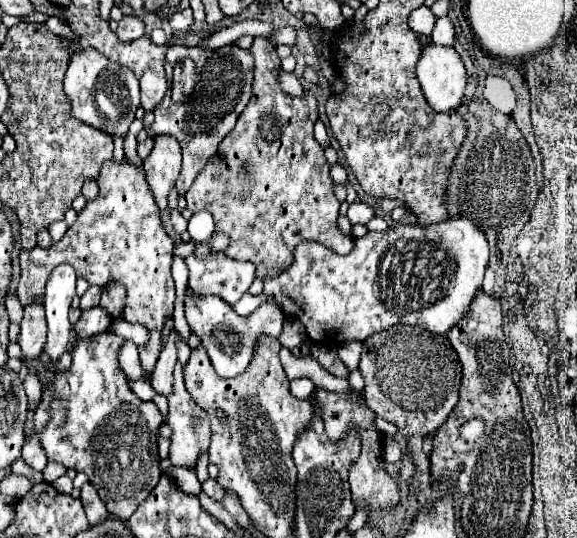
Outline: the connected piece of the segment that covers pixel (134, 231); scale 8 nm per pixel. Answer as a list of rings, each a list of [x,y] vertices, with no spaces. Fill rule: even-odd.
[[[110,159],[108,163],[104,163],[104,169],[100,171],[98,187],[100,187],[100,195],[94,201],[86,203],[86,207],[78,213],[76,223],[68,229],[68,233],[58,243],[52,243],[48,249],[42,249],[36,245],[30,251],[24,251],[24,249],[20,251],[22,277],[18,283],[18,299],[22,305],[30,305],[32,301],[44,297],[44,283],[46,283],[48,275],[52,273],[52,269],[60,263],[72,265],[76,269],[76,275],[86,277],[86,281],[92,285],[102,287],[110,279],[120,281],[128,289],[124,319],[130,323],[142,323],[150,331],[150,341],[146,343],[144,349],[140,349],[140,361],[146,371],[154,371],[156,359],[160,355],[160,331],[162,331],[162,325],[164,325],[166,317],[170,315],[172,303],[174,303],[174,281],[172,281],[172,273],[170,273],[174,243],[160,223],[160,213],[158,213],[156,201],[152,199],[148,179],[144,177],[144,167],[128,163],[126,159],[120,163]]]

